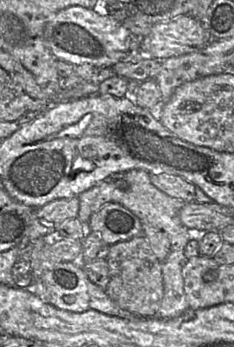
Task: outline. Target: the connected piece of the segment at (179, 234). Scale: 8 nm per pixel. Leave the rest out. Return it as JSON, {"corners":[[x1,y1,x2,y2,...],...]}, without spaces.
{"corners":[[132,169,125,172,124,180,129,184,129,188,125,191,119,189,114,182,103,180,91,189,81,193,78,196,79,212,77,218,85,225,91,215,98,211,102,205,108,202,115,202,129,209,140,219,142,233,161,267,163,298,155,317,160,319,176,318,188,308,181,273,186,261,184,256,185,246,190,239,199,241,200,233,205,232,189,230,181,223,179,211,185,203,177,198,166,195,156,188,151,183,148,172,140,169]]}

